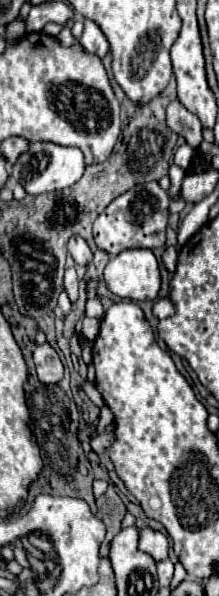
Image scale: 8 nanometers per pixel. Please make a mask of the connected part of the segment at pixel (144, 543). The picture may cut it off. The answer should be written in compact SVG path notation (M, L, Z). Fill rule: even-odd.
M145 528L145 530L141 530L141 536L139 536L139 548L143 552L151 554L157 562L161 562L161 560L167 558L169 540L161 532L151 530L151 528Z

